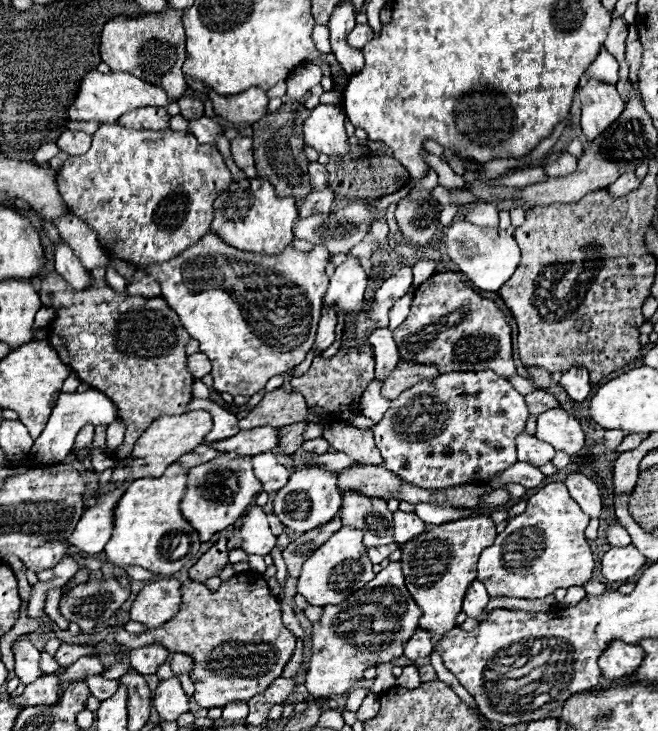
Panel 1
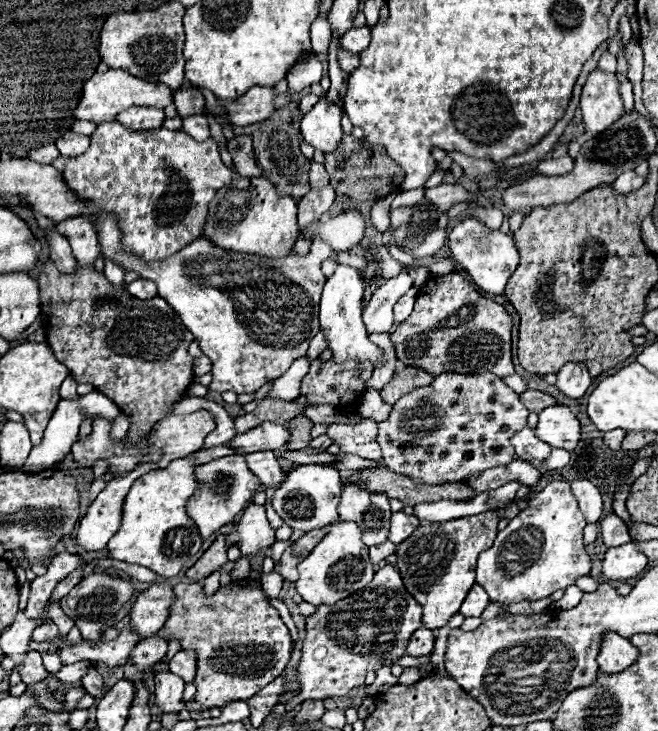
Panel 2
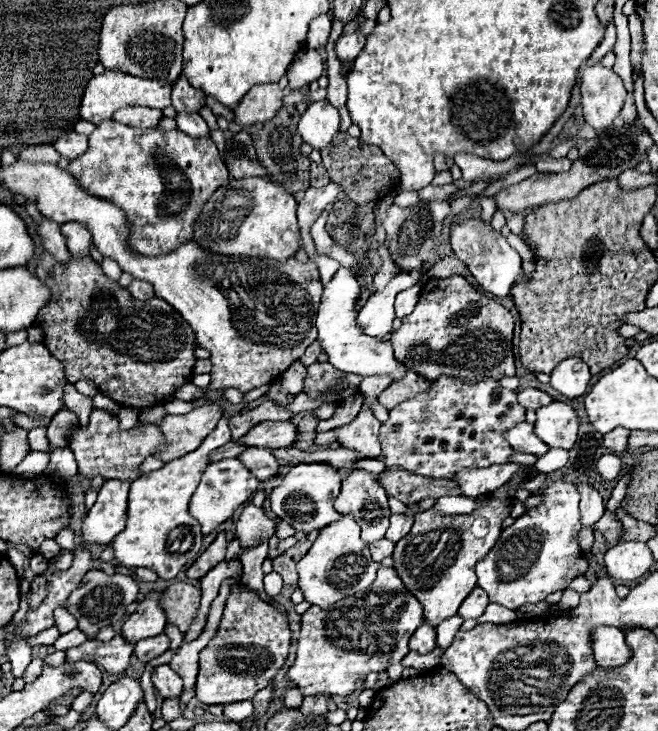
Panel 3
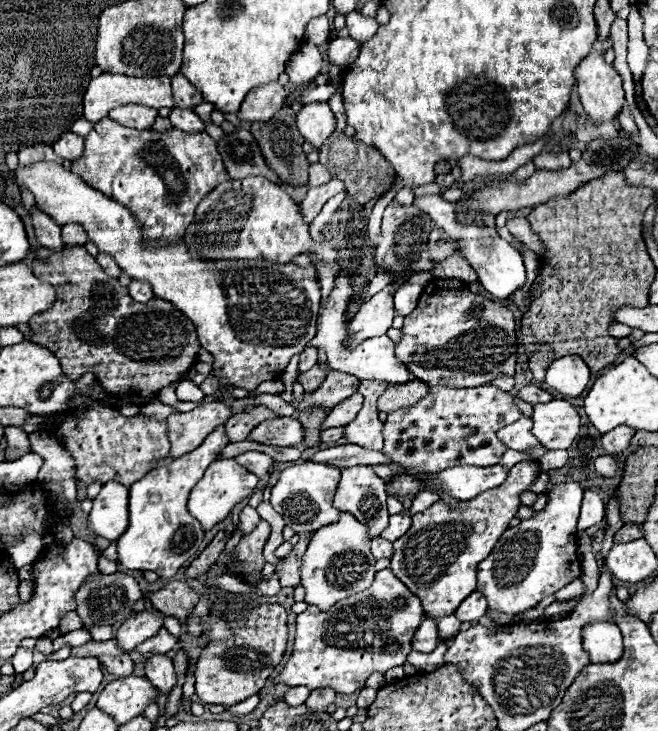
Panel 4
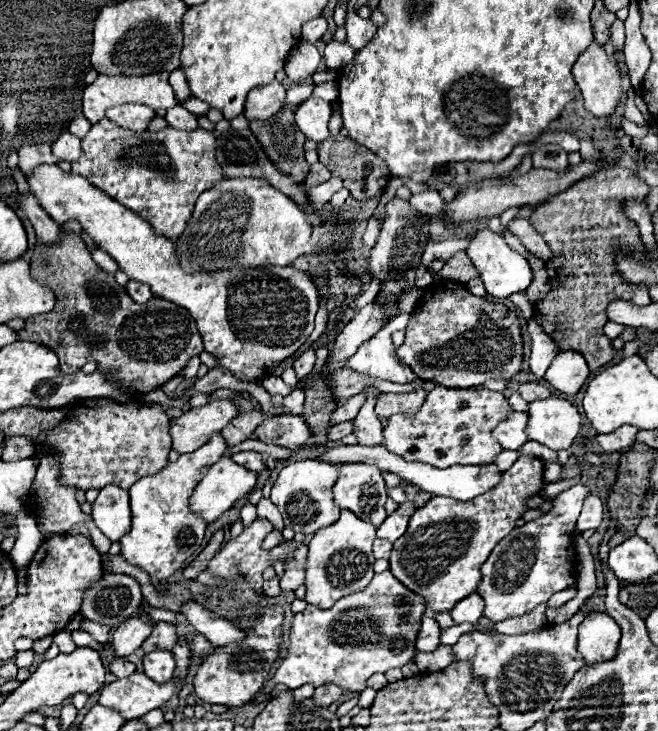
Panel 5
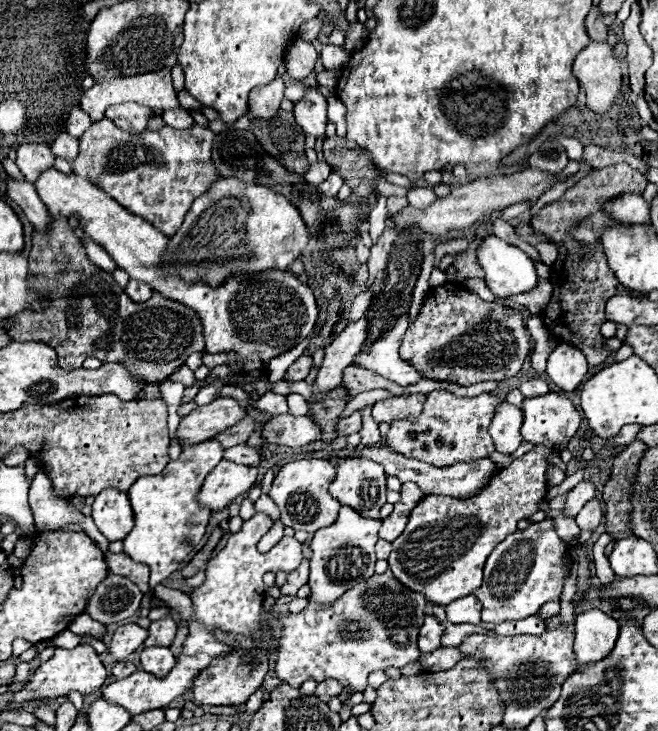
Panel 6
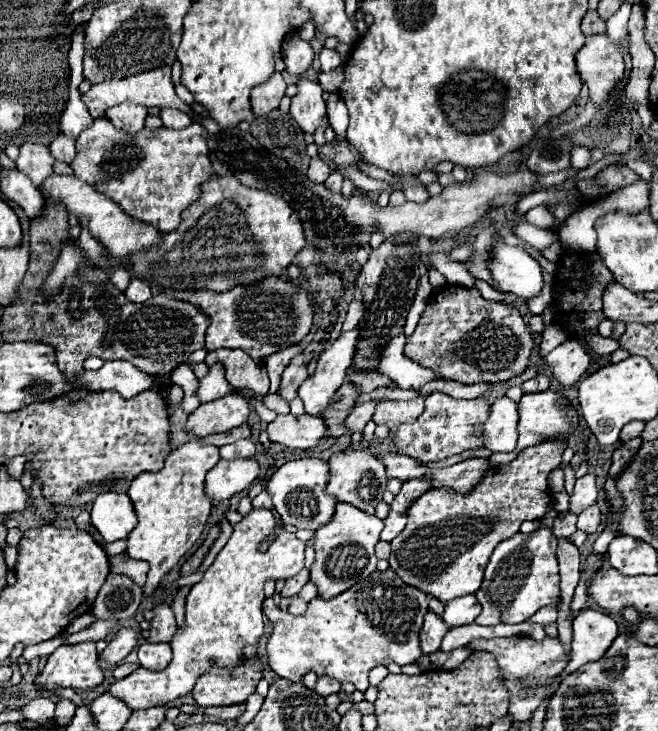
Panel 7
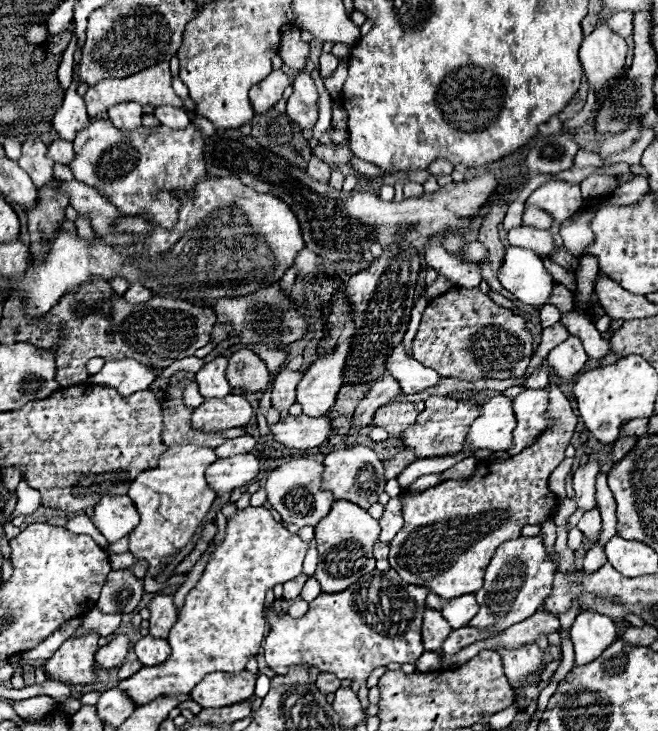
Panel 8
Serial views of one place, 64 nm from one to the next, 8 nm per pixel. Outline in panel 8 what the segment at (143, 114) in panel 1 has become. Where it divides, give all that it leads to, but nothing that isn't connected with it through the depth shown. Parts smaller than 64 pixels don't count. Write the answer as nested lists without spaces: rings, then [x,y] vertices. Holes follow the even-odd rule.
[[[122,102],[108,110],[108,118],[120,130],[138,130],[142,126],[142,106],[136,102]]]

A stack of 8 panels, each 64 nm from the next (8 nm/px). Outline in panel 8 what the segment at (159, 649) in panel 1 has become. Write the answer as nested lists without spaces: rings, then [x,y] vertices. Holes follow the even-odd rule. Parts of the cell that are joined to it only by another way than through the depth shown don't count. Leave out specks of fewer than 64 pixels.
[[[156,596],[150,606],[150,636],[166,638],[170,626],[176,622],[176,608],[172,596]]]

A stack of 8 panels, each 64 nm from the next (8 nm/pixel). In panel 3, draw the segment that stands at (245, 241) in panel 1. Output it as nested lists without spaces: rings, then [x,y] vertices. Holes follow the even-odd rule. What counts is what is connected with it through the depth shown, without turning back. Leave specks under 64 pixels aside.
[[[232,178],[204,204],[202,216],[194,226],[194,242],[218,254],[268,256],[284,262],[300,248],[296,200],[282,186],[266,178]]]

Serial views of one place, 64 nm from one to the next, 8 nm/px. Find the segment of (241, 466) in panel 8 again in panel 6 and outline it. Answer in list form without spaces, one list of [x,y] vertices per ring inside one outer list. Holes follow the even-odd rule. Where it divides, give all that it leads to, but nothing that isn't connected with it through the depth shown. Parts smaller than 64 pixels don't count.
[[[222,460],[204,480],[198,502],[216,514],[232,504],[232,500],[244,492],[248,492],[258,476],[258,468],[234,464],[230,460]]]

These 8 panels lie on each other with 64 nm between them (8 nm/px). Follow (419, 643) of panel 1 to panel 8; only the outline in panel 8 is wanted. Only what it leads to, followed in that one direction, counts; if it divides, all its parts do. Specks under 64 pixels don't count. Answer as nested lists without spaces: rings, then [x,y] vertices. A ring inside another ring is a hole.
[[[426,608],[426,612],[424,612],[424,624],[422,624],[424,650],[428,650],[428,652],[440,650],[442,642],[448,638],[450,632],[452,632],[452,626],[442,618],[442,614],[438,610]]]

